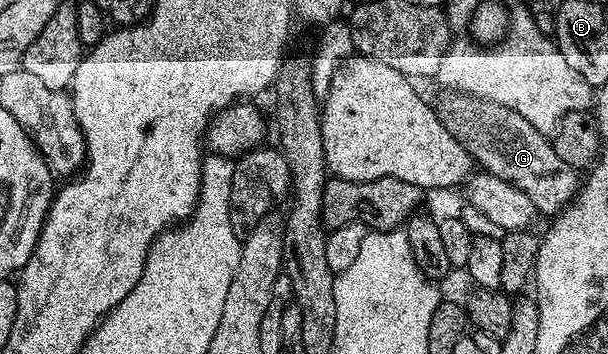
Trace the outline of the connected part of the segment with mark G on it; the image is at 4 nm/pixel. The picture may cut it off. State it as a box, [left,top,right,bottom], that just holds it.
[441,103,581,217]

